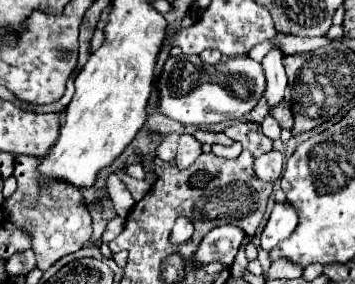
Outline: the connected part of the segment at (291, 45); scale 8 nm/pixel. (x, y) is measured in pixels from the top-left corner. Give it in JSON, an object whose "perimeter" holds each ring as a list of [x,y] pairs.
{"perimeter":[[[277,34],[273,38],[275,48],[279,48],[283,54],[303,54],[303,52],[311,52],[317,48],[323,48],[331,42],[339,42],[339,40],[329,40],[329,38],[301,38],[301,36],[287,36],[287,34]]]}

